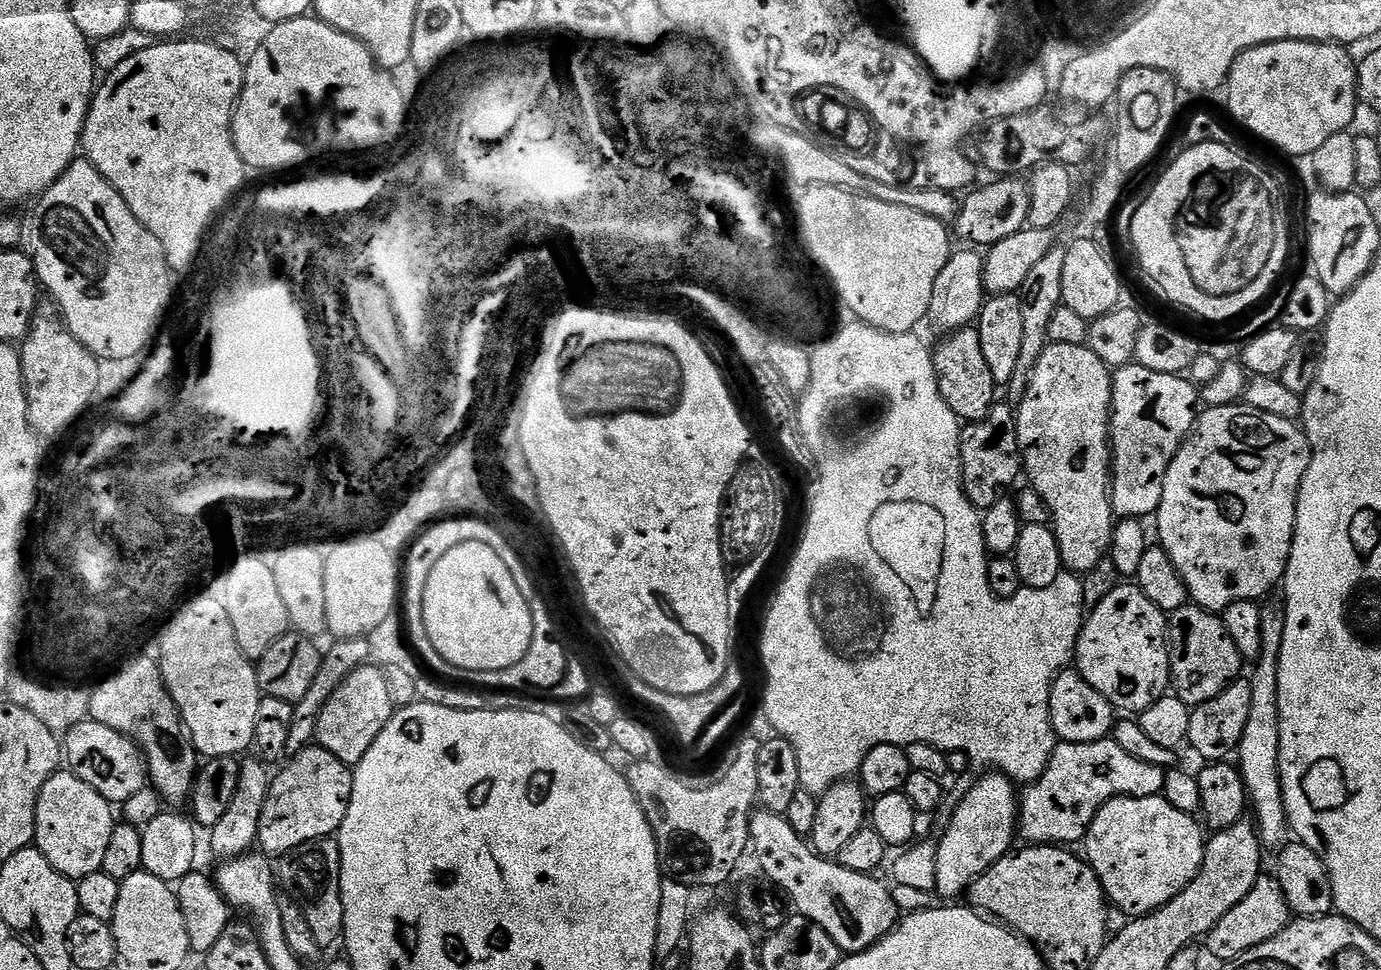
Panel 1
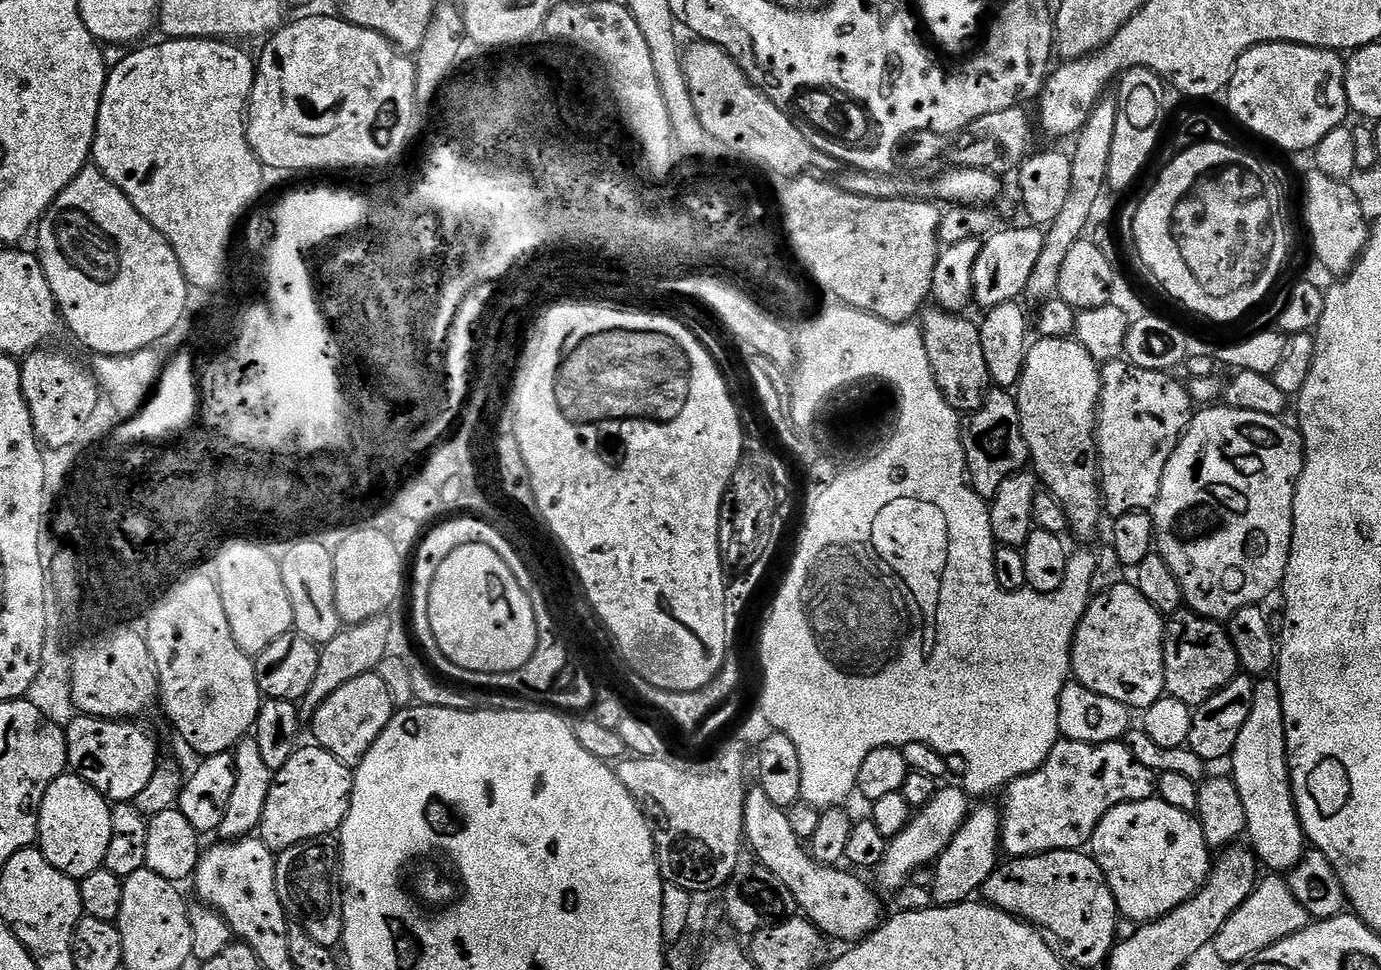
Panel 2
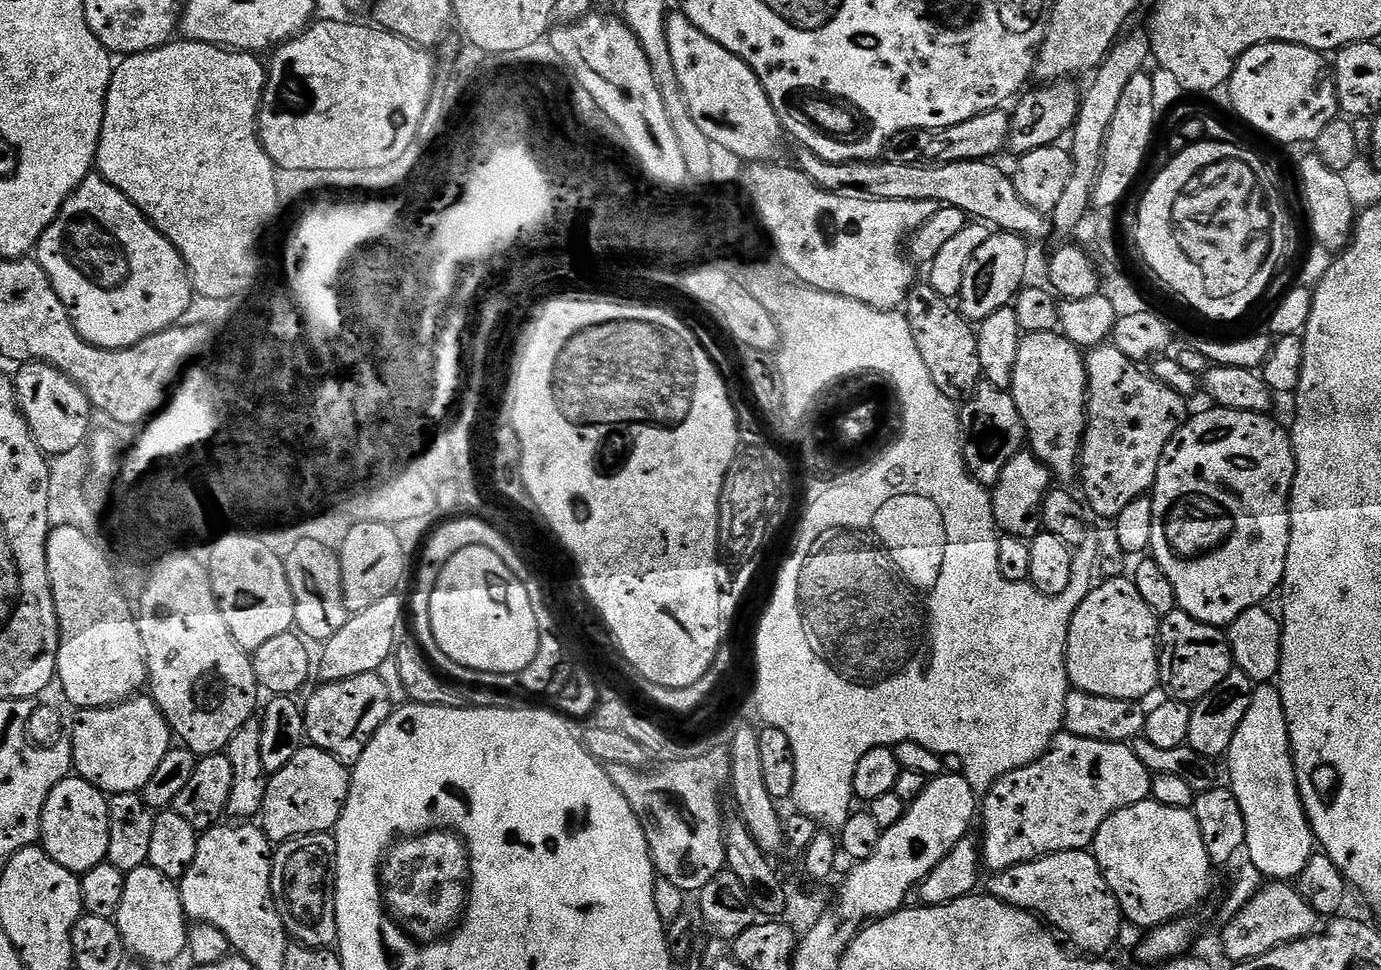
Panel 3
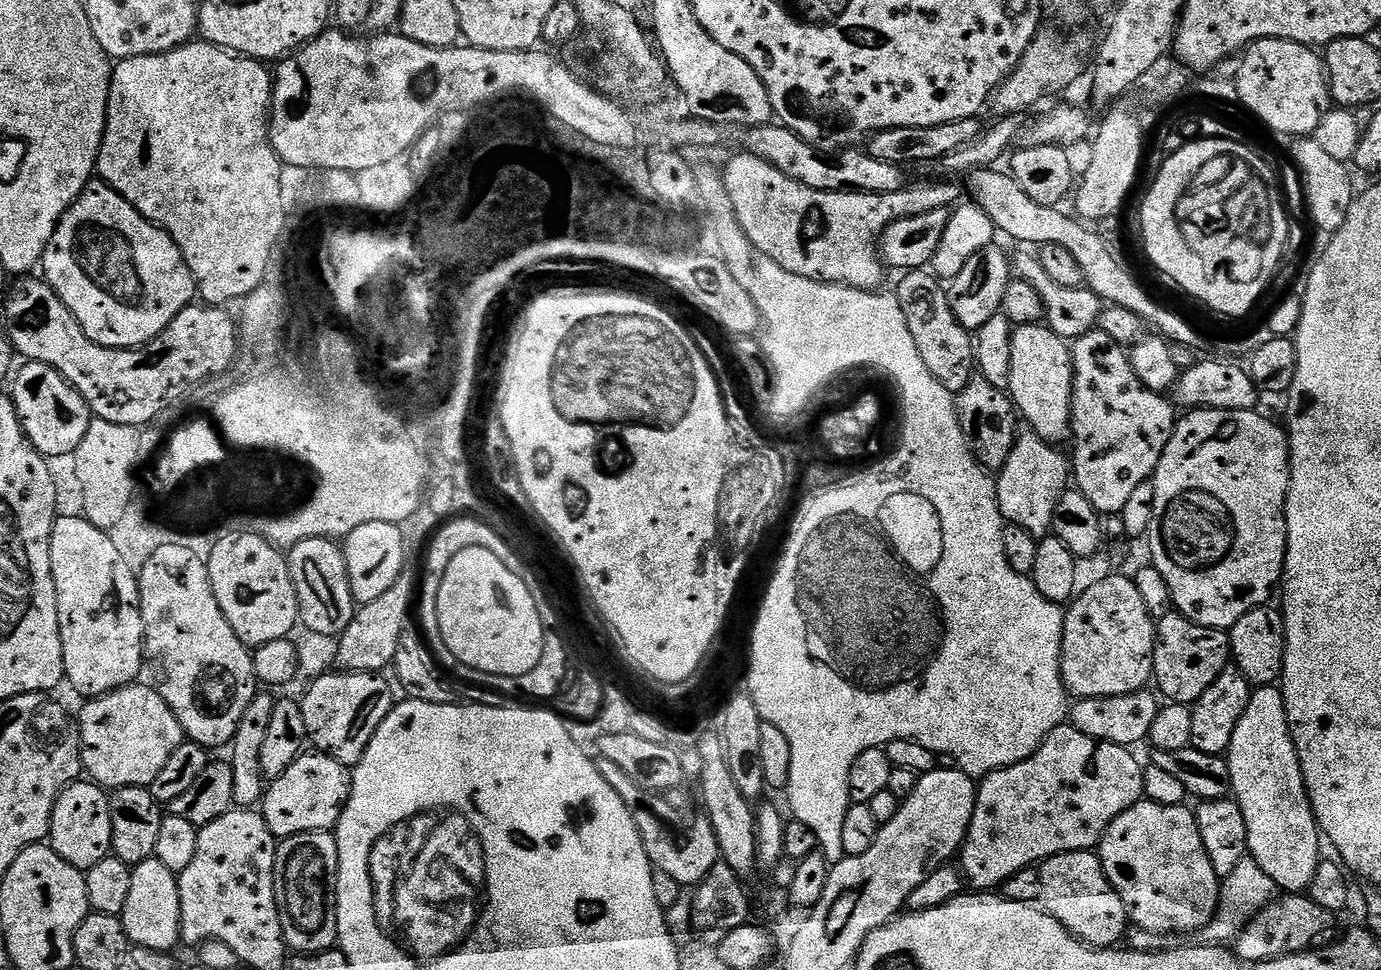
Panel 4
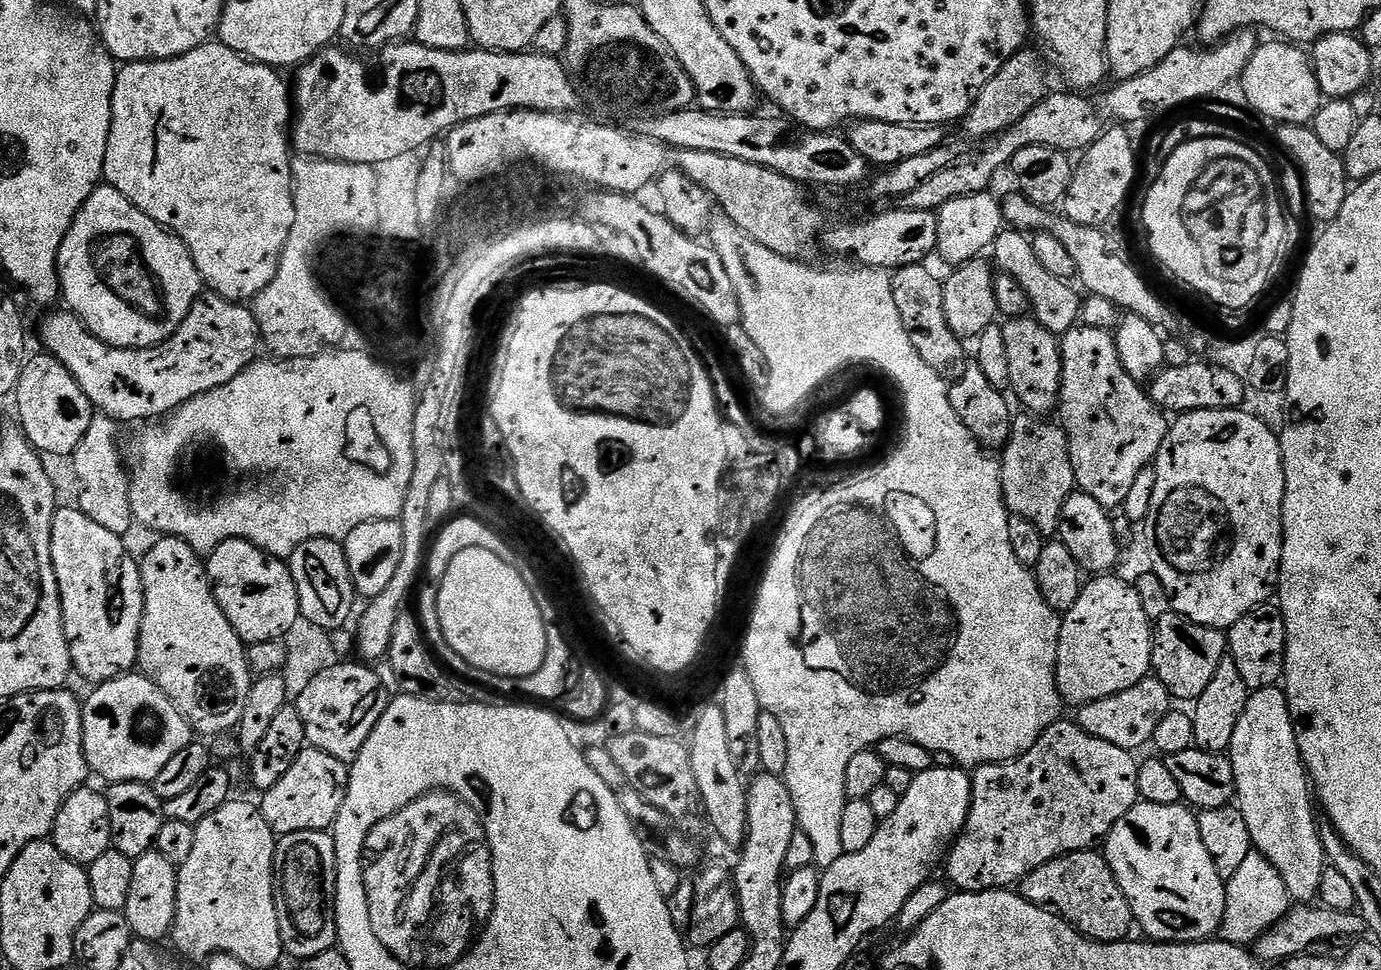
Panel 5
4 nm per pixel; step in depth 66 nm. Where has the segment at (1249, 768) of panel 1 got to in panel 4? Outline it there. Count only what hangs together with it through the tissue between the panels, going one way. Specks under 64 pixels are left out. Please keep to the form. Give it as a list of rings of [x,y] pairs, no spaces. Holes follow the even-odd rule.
[[[1260,686],[1253,691],[1246,706],[1246,714],[1242,714],[1238,727],[1234,730],[1234,738],[1230,738],[1226,759],[1232,783],[1231,795],[1242,810],[1242,818],[1246,818],[1248,856],[1255,859],[1258,866],[1273,879],[1281,893],[1307,893],[1314,878],[1314,870],[1318,868],[1322,859],[1322,833],[1317,825],[1316,815],[1312,813],[1312,803],[1304,785],[1302,766],[1292,741],[1292,728],[1286,718],[1286,702],[1279,687]]]

